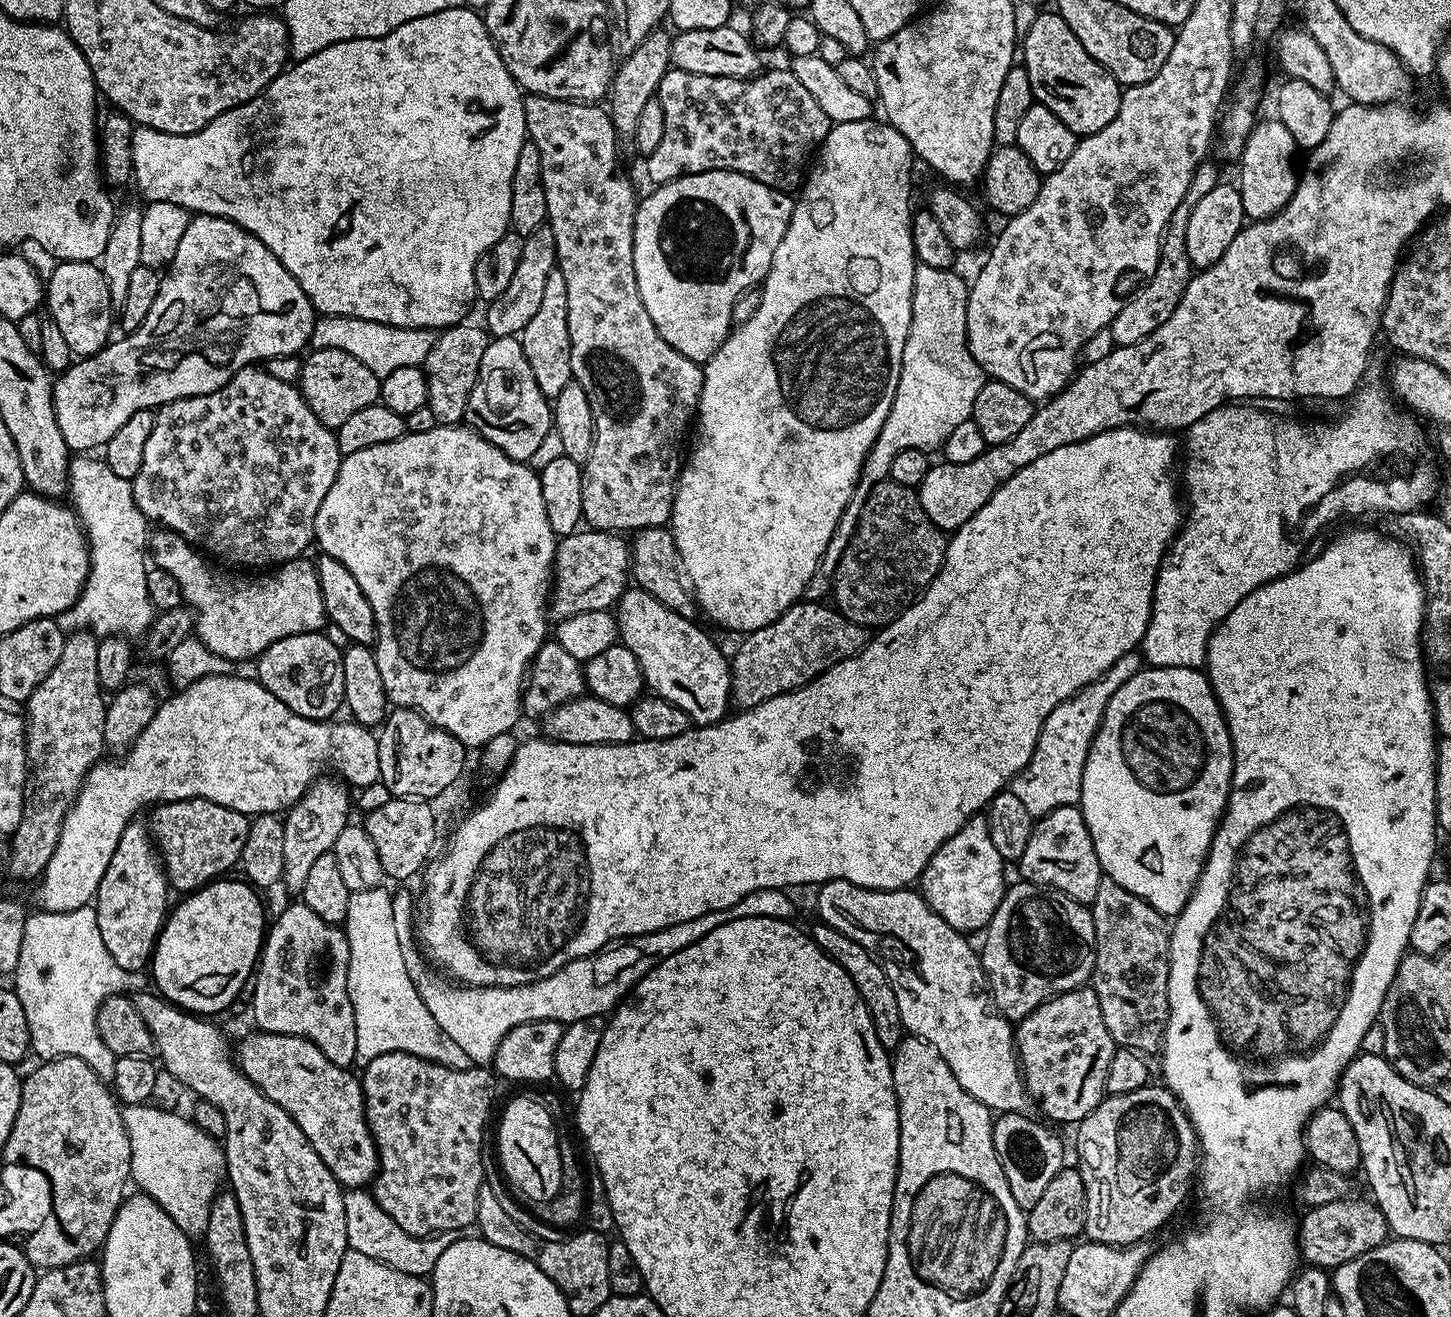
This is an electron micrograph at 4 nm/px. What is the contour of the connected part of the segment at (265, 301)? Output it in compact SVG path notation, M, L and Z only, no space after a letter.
M193 215L189 219L186 231L182 234L182 239L178 241L178 250L174 254L174 258L168 263L168 267L163 273L158 298L154 298L154 306L150 306L150 314L146 314L146 322L142 322L142 326L138 326L138 330L121 335L121 340L113 339L105 344L100 351L95 352L92 356L77 359L69 364L64 372L55 377L52 385L52 401L54 402L54 418L58 422L58 430L62 430L62 438L66 438L66 446L73 453L88 454L94 450L91 448L103 449L108 440L114 438L114 434L118 434L121 426L133 414L138 414L138 410L147 408L159 410L163 404L169 404L175 400L210 394L214 390L226 386L226 382L230 382L230 378L238 370L255 365L257 362L266 362L275 356L295 356L303 353L309 347L317 319L318 313L310 302L306 290L302 290L302 286L298 286L298 282L290 274L290 270L286 270L286 266L282 266L282 262L278 262L278 258L274 258L274 254L270 254L270 250L266 250L266 246L262 246L260 239L254 234L250 234L242 226L230 222L225 216Z

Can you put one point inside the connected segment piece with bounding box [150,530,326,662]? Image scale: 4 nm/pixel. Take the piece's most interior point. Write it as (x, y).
(237, 617)

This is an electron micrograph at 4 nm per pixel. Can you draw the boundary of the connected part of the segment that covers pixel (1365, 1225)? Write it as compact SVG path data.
M1345 1198L1318 1204L1307 1209L1308 1213L1298 1220L1298 1252L1303 1263L1325 1270L1334 1270L1366 1250L1374 1250L1389 1239L1388 1223L1382 1210L1371 1199Z

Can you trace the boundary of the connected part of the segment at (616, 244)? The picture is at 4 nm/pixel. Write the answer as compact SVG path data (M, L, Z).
M524 96L524 113L526 114L527 139L534 146L538 146L538 154L542 158L542 186L546 190L546 223L554 230L554 246L556 247L556 266L566 278L566 310L568 311L568 325L570 326L570 370L575 383L586 390L590 410L594 418L594 438L588 459L582 464L582 510L583 523L589 529L598 532L631 533L642 528L659 528L667 525L672 518L672 503L676 493L676 482L680 478L682 467L682 452L680 456L679 444L684 435L689 435L690 425L697 415L702 394L704 370L686 354L678 354L662 334L654 326L650 314L646 314L646 306L642 306L642 294L638 294L638 278L634 274L634 218L638 195L632 189L632 184L624 176L616 176L616 144L618 137L612 120L608 117L607 107L596 102L583 100L559 100L545 96Z

